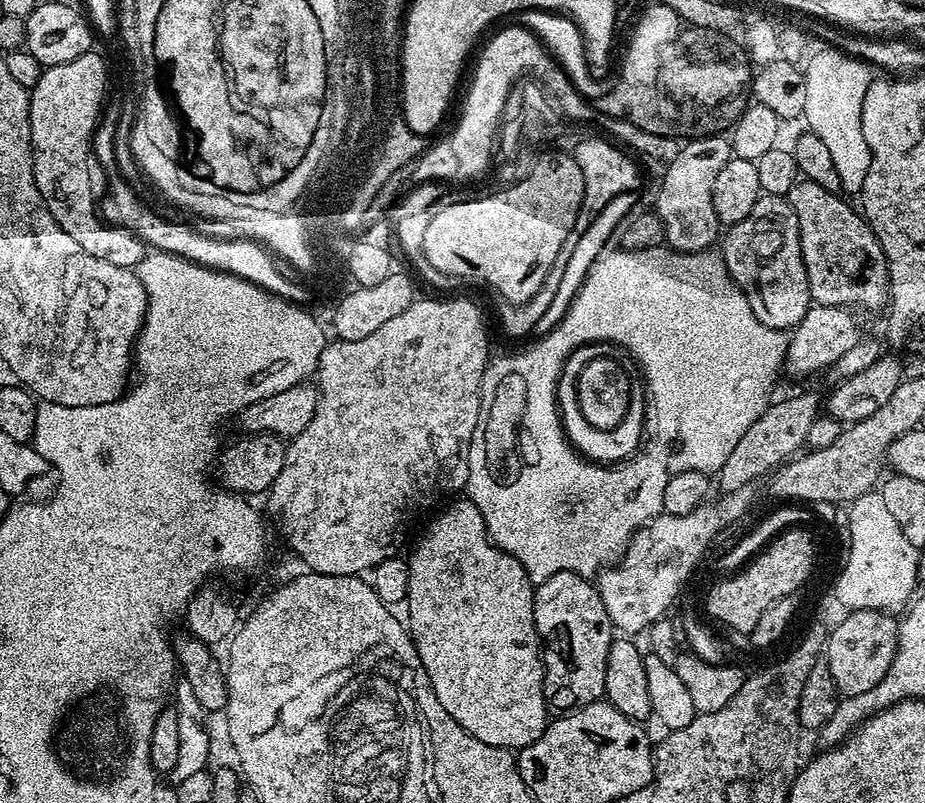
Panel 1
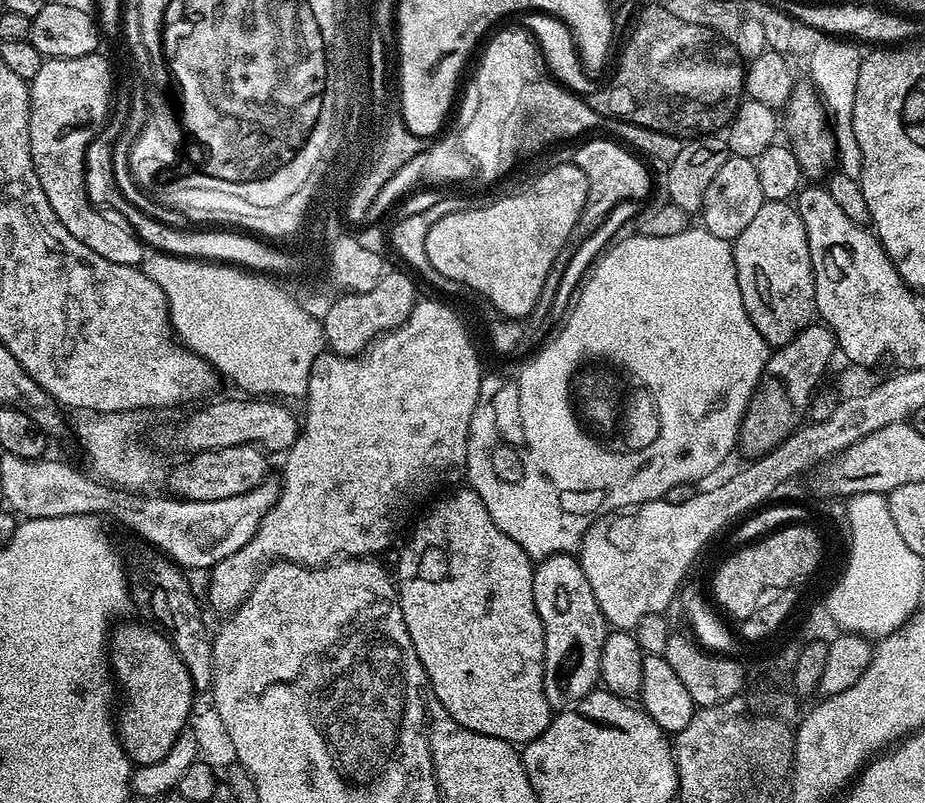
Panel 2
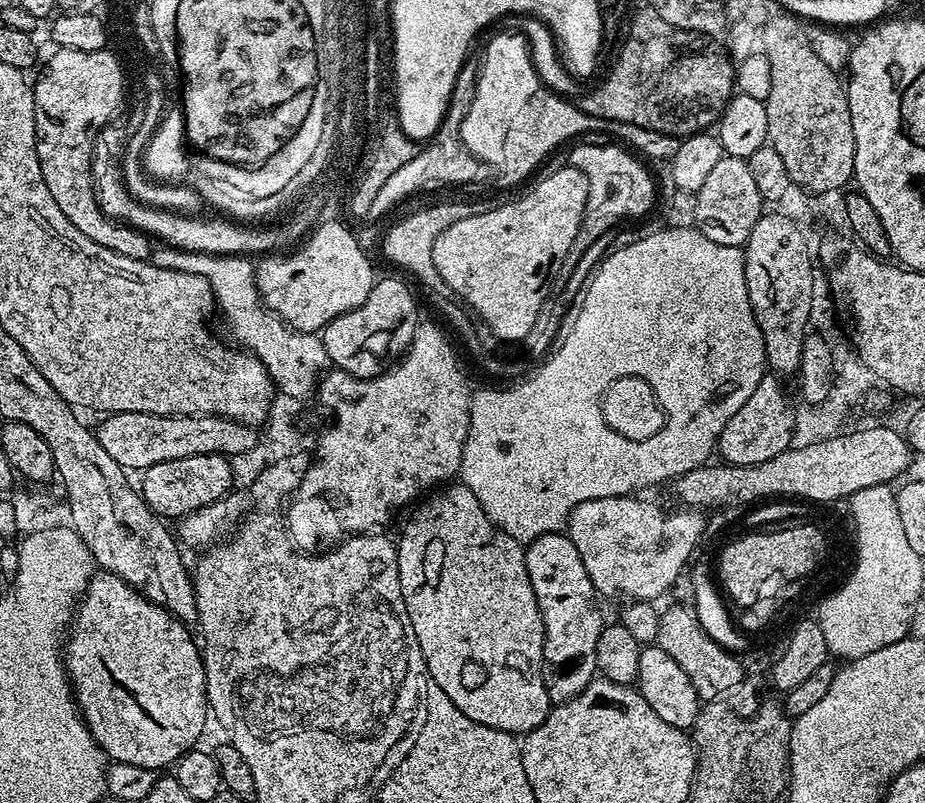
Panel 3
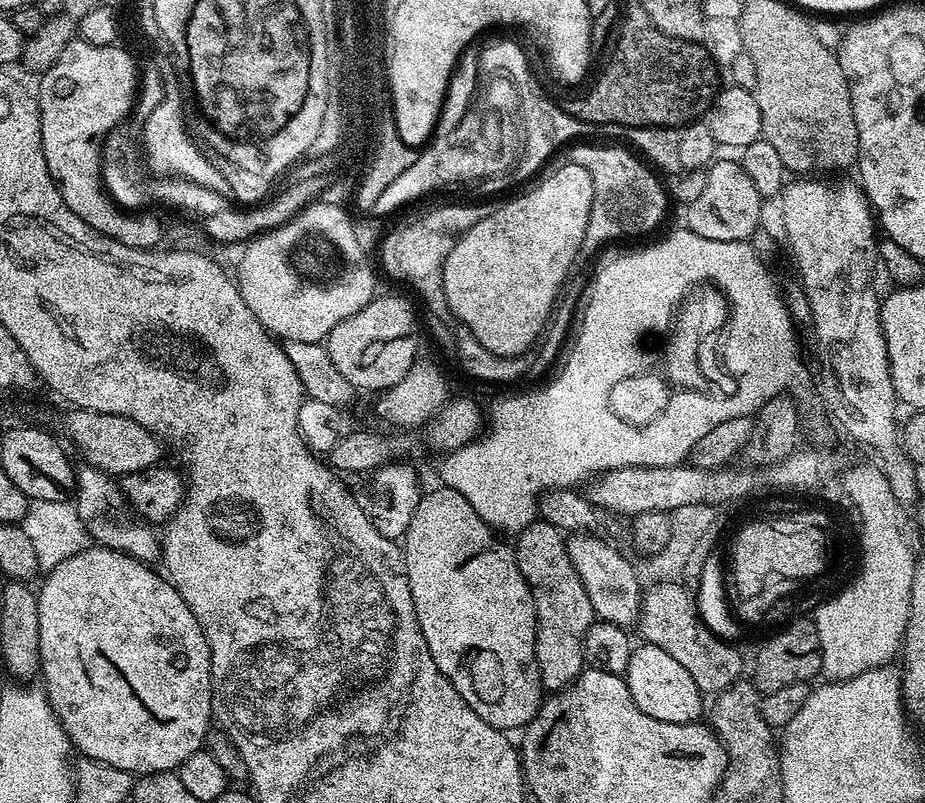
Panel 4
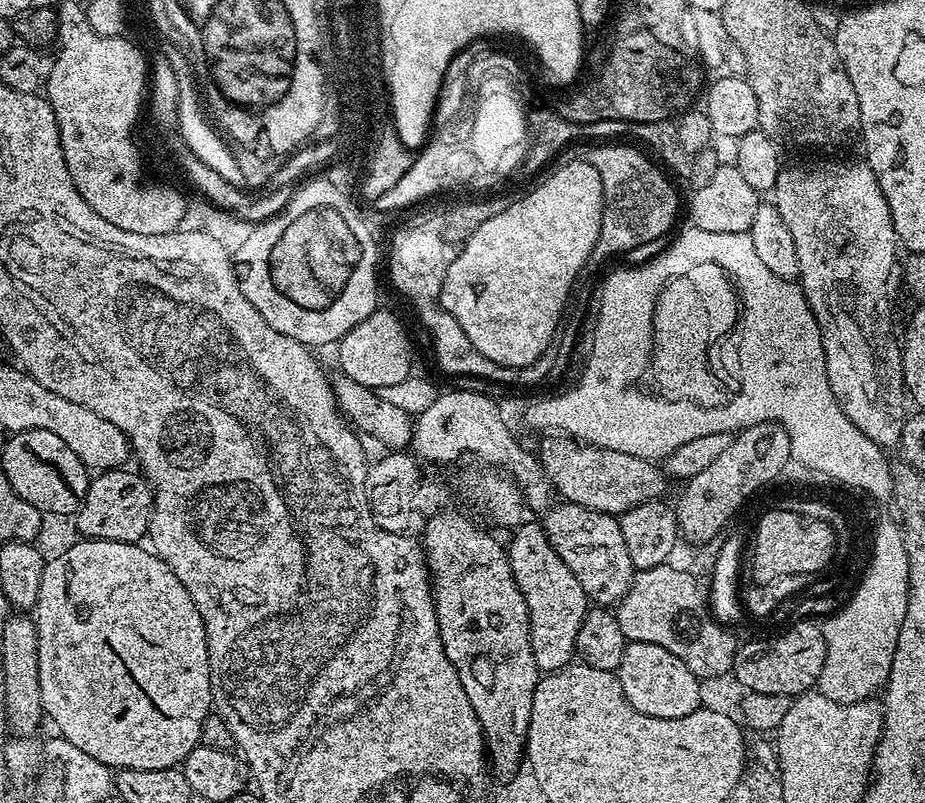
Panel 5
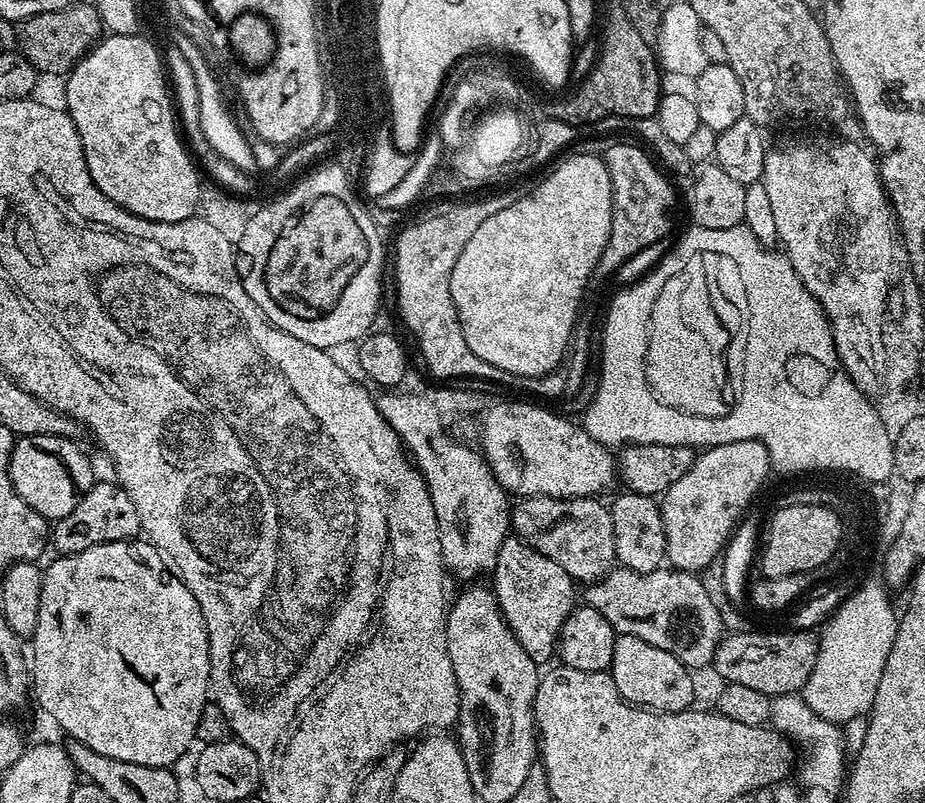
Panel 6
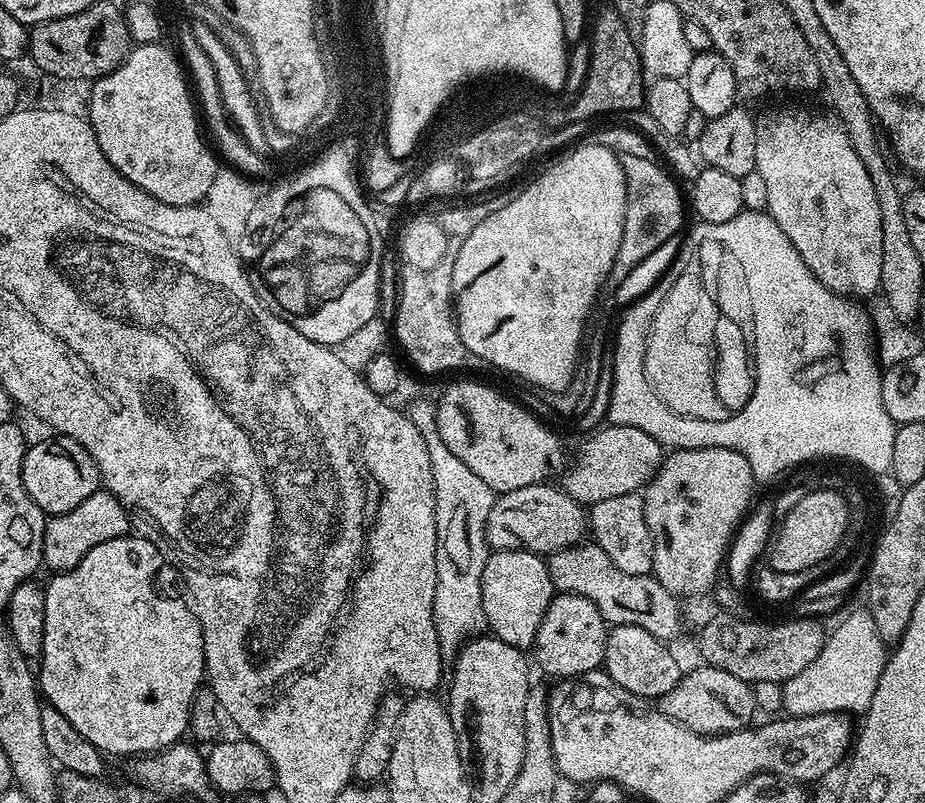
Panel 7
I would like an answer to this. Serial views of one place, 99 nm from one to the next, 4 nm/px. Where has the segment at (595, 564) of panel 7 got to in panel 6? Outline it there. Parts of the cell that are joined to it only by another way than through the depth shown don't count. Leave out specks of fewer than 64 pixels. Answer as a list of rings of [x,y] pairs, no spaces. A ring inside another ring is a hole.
[[[613,566],[603,579],[589,583],[582,596],[588,599],[587,607],[598,610],[610,622],[613,633],[642,638],[642,642],[674,654],[689,670],[707,669],[711,665],[726,632],[699,575],[694,572],[678,572],[664,566],[653,572],[635,572]]]

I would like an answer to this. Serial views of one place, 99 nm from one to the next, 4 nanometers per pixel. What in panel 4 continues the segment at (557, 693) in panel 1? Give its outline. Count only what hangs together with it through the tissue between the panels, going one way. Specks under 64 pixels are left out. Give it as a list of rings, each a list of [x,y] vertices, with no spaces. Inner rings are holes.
[[[541,518],[533,520],[530,526],[526,526],[515,537],[514,551],[518,570],[522,570],[530,586],[536,607],[536,665],[540,671],[540,687],[549,693],[559,692],[566,685],[573,684],[586,667],[584,639],[586,630],[590,630],[594,622],[590,599],[587,598],[586,587],[575,572],[570,554],[567,553],[565,533],[550,522]]]

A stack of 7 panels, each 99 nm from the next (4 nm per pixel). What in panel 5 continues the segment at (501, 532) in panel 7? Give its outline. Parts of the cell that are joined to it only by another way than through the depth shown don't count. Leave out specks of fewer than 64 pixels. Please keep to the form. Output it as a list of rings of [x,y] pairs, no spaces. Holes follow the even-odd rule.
[[[562,502],[543,515],[542,523],[547,540],[570,567],[589,601],[607,608],[618,604],[636,570],[630,562],[619,519],[602,511]]]

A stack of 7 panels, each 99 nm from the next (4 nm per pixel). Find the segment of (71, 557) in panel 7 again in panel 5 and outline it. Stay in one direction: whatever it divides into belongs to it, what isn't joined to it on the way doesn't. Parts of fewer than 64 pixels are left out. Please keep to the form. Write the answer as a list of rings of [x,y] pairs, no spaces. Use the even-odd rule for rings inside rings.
[[[127,467],[109,468],[93,475],[88,481],[84,499],[75,513],[76,528],[81,537],[90,540],[113,540],[140,544],[149,535],[152,526],[152,485],[139,471],[128,472]]]

